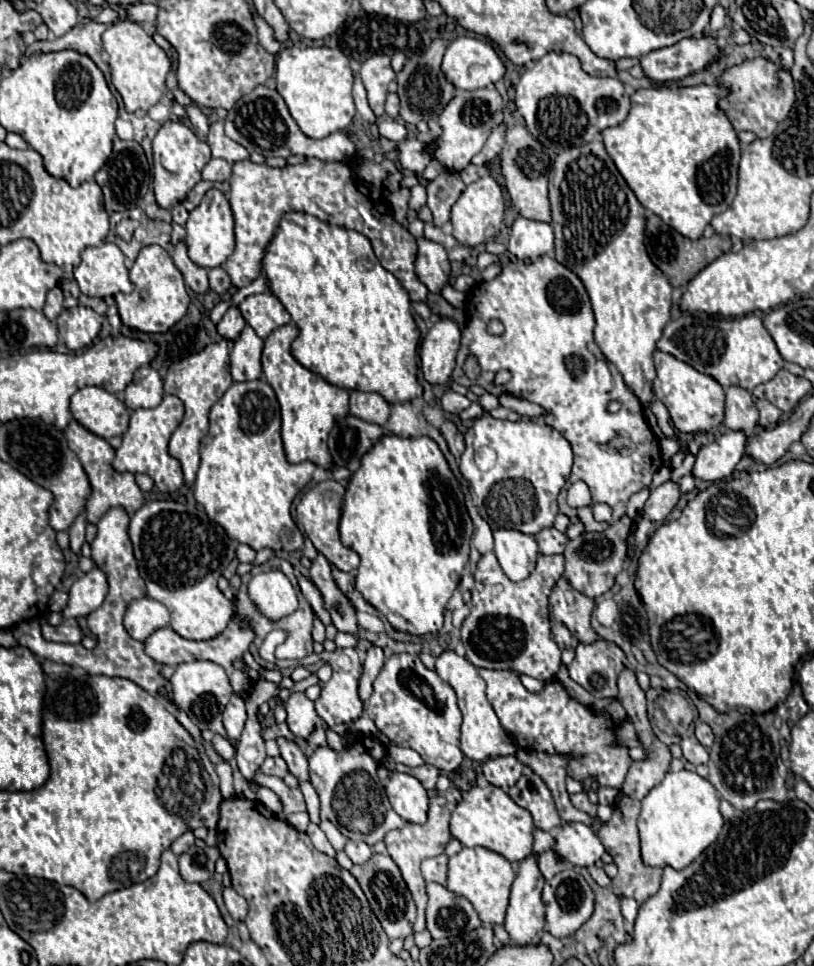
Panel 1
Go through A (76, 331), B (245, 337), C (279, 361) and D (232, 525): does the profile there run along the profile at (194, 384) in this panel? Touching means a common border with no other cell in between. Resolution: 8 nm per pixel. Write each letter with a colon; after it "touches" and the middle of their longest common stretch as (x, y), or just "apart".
A: apart
B: touches (229, 362)
C: apart
D: touches (207, 432)

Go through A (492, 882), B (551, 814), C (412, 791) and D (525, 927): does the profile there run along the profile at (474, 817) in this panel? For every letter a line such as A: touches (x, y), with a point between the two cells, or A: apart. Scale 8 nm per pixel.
A: touches (492, 851)
B: touches (522, 807)
C: apart
D: touches (523, 857)

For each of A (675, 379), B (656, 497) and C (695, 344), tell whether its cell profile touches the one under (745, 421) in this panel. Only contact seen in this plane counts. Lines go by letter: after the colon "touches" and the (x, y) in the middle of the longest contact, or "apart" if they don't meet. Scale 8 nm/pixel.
A: touches (723, 407)
B: apart
C: touches (740, 387)

